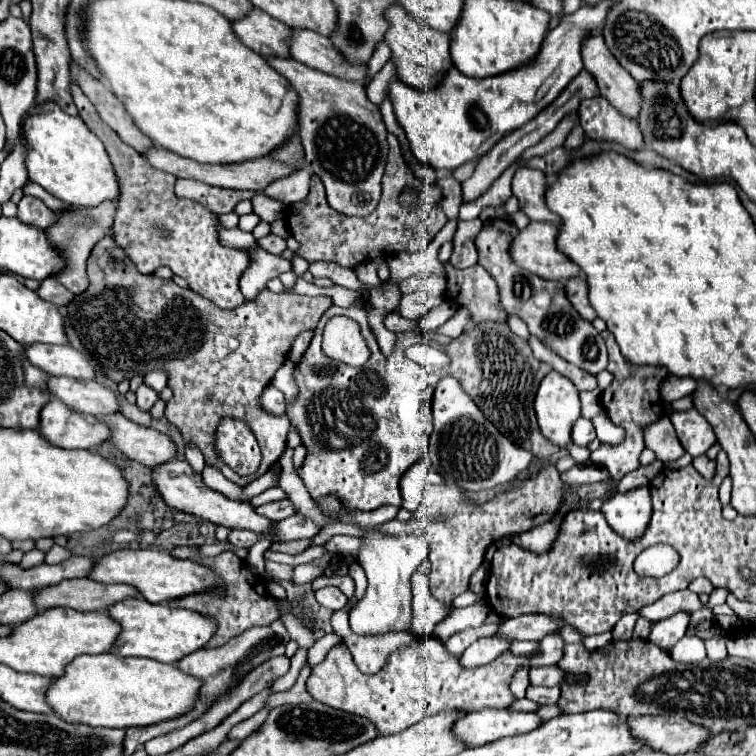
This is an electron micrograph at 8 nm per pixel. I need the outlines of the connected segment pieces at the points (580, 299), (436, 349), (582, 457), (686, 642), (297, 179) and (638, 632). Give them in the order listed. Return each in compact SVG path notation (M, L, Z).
M584 276L570 278L566 282L566 294L582 318L586 318L588 322L596 318L596 310L590 306L590 300L588 300L588 282Z
M432 344L410 346L410 348L406 348L406 356L410 360L416 358L418 364L450 364L448 354L440 346L432 346Z
M570 444L570 446L566 446L566 450L568 450L568 454L570 454L578 464L584 464L584 462L588 462L588 460L590 460L590 450L588 450L586 446Z
M684 636L670 651L670 656L678 662L700 662L706 658L704 642L696 636Z
M300 168L294 176L278 180L278 184L270 184L270 188L266 188L264 194L290 206L294 202L302 202L308 196L308 188L310 188L310 172Z
M640 618L634 628L634 640L646 640L650 634L650 628L652 628L652 622L646 618Z

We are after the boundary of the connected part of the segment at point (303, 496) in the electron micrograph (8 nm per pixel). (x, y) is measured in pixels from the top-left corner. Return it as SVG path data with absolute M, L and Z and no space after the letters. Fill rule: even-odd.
M287 447L283 453L279 459L282 470L280 475L280 488L284 488L288 492L288 498L294 502L294 506L298 508L300 514L304 514L308 518L314 518L316 524L322 524L322 526L332 524L334 520L324 520L320 516L320 512L316 512L314 502L312 502L312 498L310 498L310 494L308 494L302 478L296 474L292 461L293 449Z

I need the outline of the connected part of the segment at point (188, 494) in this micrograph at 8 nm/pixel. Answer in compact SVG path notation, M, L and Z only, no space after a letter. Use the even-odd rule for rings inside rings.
M170 460L170 464L162 466L162 468L154 468L154 482L158 484L158 492L162 492L162 498L166 500L166 504L170 504L172 508L178 508L182 512L190 512L198 518L210 520L216 526L226 526L226 528L236 528L236 530L252 530L258 532L260 538L254 544L254 554L248 554L246 562L252 570L256 572L264 572L264 564L262 564L262 554L270 548L270 544L274 542L274 538L270 536L270 532L274 530L274 522L256 514L254 506L250 502L238 502L238 500L230 500L224 494L208 488L202 480L202 474L192 470L192 466L186 460Z

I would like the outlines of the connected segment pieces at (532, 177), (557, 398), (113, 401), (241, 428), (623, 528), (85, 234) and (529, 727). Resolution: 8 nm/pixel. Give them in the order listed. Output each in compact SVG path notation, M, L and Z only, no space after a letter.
M524 166L514 174L512 192L520 200L520 210L530 220L560 224L562 222L560 216L550 212L546 206L546 200L544 200L546 190L548 190L548 182L546 182L546 174L542 170Z
M552 370L540 384L534 410L542 434L554 444L570 444L570 428L580 418L580 400L574 384Z
M50 378L48 388L52 396L62 400L72 410L92 416L108 416L120 412L118 396L98 382L84 382L74 378Z
M222 420L216 432L216 450L224 462L241 476L255 473L260 466L260 448L250 428L240 420Z
M640 486L626 494L614 494L602 504L600 512L606 516L606 522L618 536L626 540L638 540L650 524L650 490L646 486Z
M106 202L98 208L72 208L70 212L62 212L58 214L60 222L54 224L52 228L46 230L48 240L60 248L60 254L66 260L66 268L56 276L60 284L64 284L70 292L80 294L82 290L88 288L88 276L86 276L86 260L94 248L94 244L104 238L110 230L112 230L112 222L114 222L114 212L116 212L116 204L114 202Z
M484 708L460 718L454 724L454 734L468 746L484 746L498 738L532 732L542 724L544 720L538 714Z

